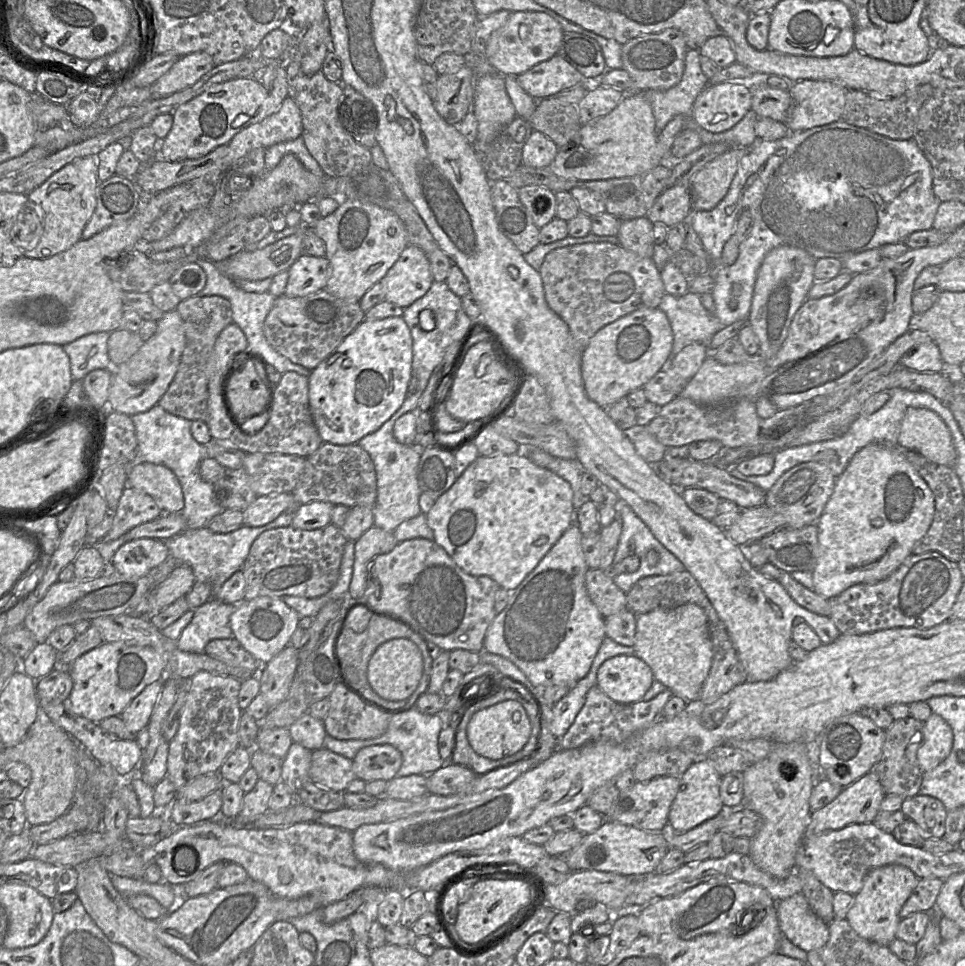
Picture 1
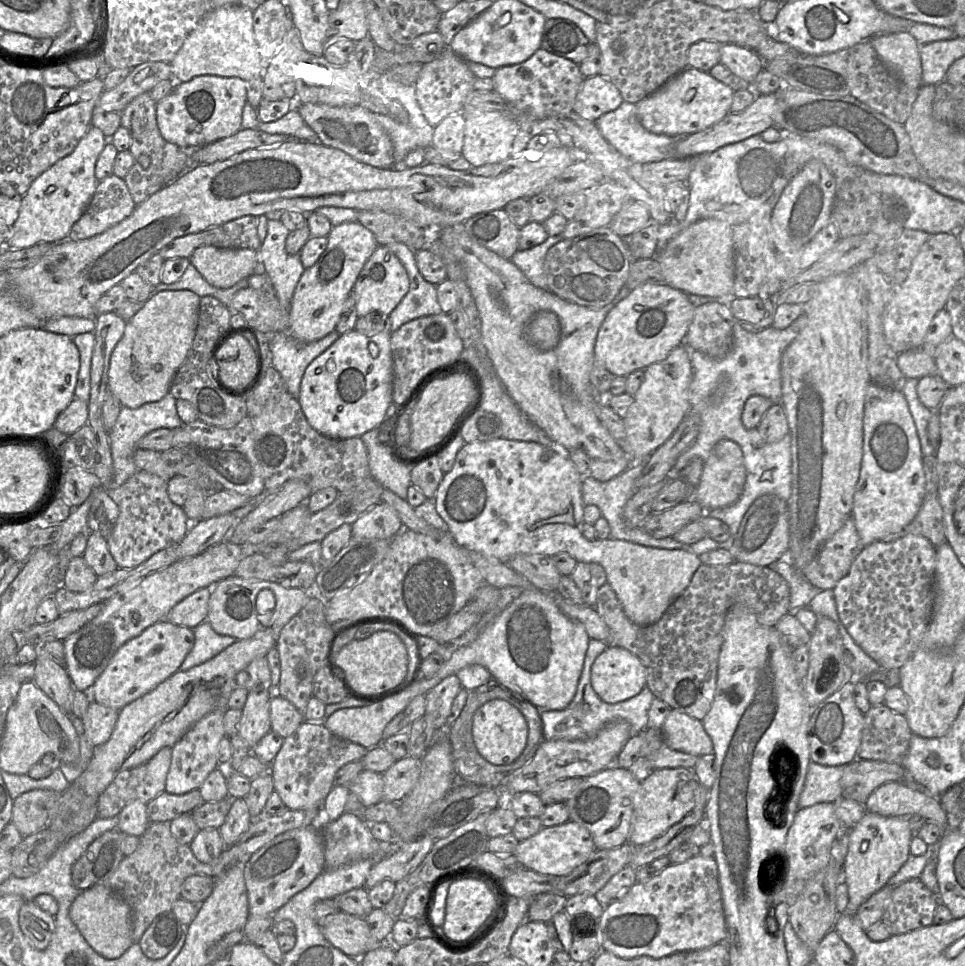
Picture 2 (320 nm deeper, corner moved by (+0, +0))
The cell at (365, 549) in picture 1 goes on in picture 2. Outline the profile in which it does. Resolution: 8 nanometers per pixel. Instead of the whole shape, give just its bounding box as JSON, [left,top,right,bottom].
[352,502,402,539]

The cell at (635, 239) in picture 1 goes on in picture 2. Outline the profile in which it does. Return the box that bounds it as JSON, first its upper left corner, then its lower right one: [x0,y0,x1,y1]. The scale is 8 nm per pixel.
[594,282,694,377]

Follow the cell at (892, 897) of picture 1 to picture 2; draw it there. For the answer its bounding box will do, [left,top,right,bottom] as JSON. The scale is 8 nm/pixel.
[842,812,914,910]

